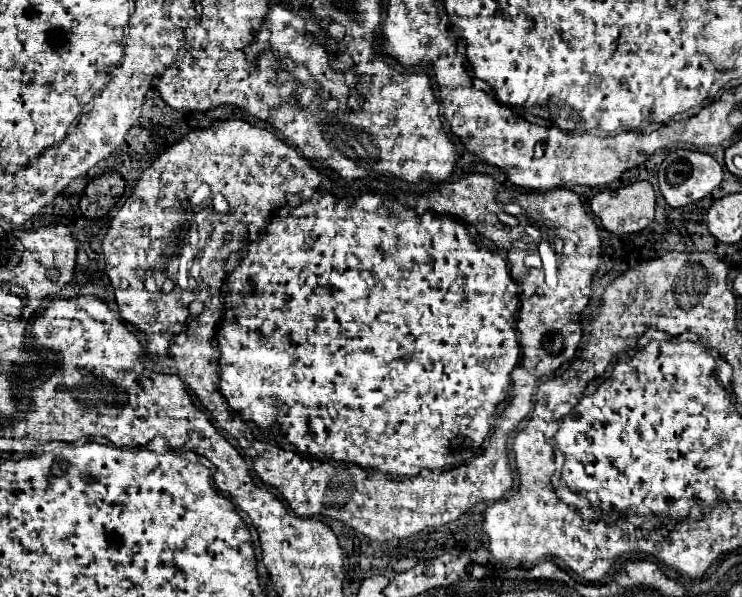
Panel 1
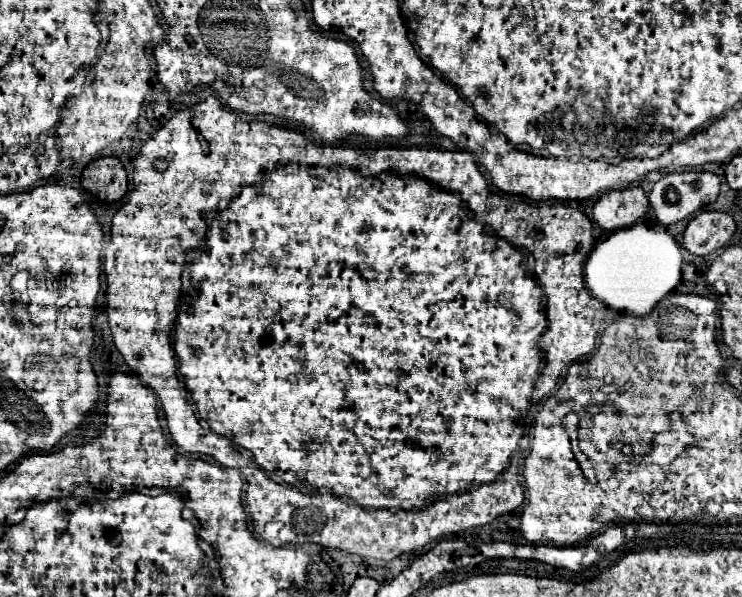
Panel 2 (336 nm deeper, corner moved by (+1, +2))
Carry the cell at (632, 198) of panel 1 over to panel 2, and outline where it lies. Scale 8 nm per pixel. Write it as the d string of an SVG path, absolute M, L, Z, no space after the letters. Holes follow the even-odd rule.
M641 187L609 191L593 207L593 219L607 231L635 225L649 209L649 199Z

